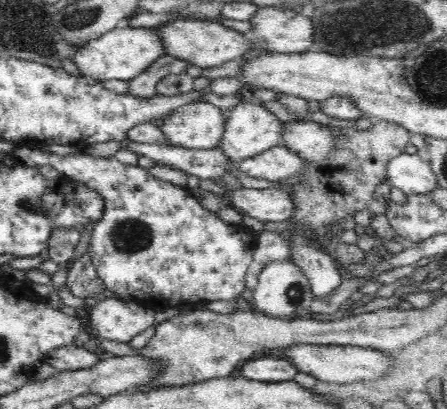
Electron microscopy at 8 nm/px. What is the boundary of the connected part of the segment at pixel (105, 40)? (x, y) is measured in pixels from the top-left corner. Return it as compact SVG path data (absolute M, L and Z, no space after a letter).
M122 24L101 35L98 39L87 42L83 48L73 53L72 61L81 71L81 77L94 78L98 82L110 79L131 80L140 75L152 65L161 55L160 37L157 37L153 28L130 27Z

